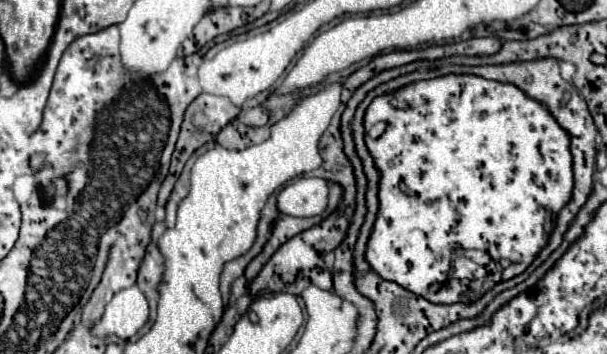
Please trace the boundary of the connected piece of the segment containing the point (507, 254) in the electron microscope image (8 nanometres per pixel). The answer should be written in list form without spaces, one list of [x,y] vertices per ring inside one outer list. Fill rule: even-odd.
[[[443,75],[435,79],[417,81],[411,85],[405,85],[393,93],[379,95],[371,101],[371,105],[365,111],[363,117],[365,127],[365,145],[373,157],[375,169],[379,171],[379,211],[373,225],[373,231],[367,241],[365,259],[369,261],[371,269],[379,273],[383,279],[399,283],[407,291],[425,297],[431,303],[457,303],[457,301],[477,301],[485,291],[489,291],[495,283],[511,279],[527,269],[527,265],[535,259],[535,255],[547,245],[551,231],[555,229],[555,219],[561,207],[571,199],[573,191],[573,155],[569,149],[569,133],[555,121],[551,111],[537,99],[531,99],[527,93],[523,93],[519,87],[511,83],[499,83],[491,81],[479,75]],[[465,251],[483,251],[489,255],[489,265],[479,265],[471,257],[465,255]]]

